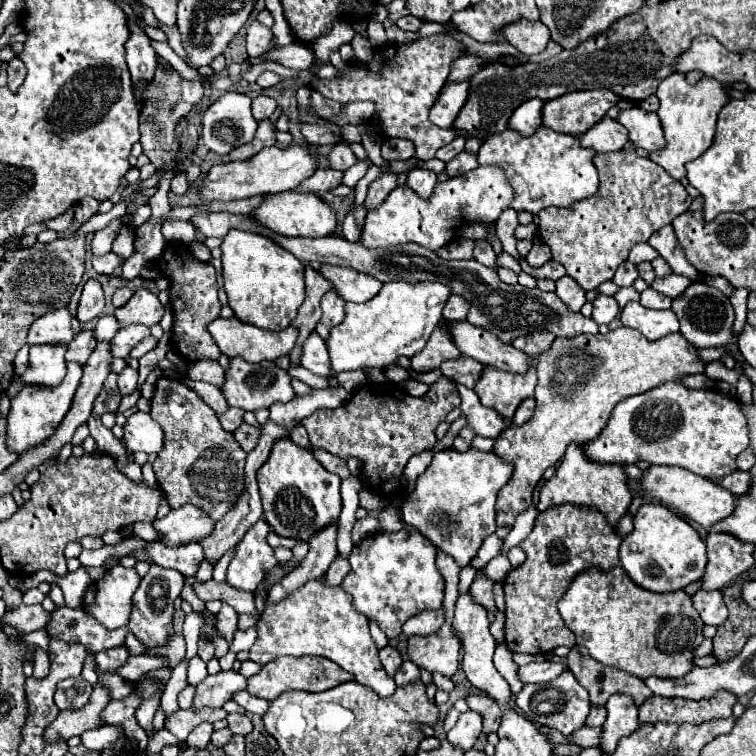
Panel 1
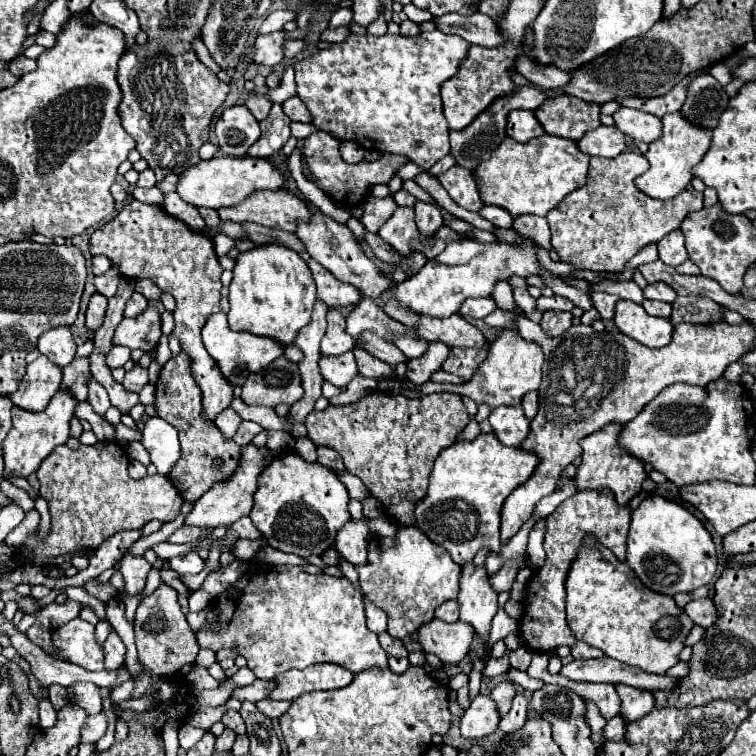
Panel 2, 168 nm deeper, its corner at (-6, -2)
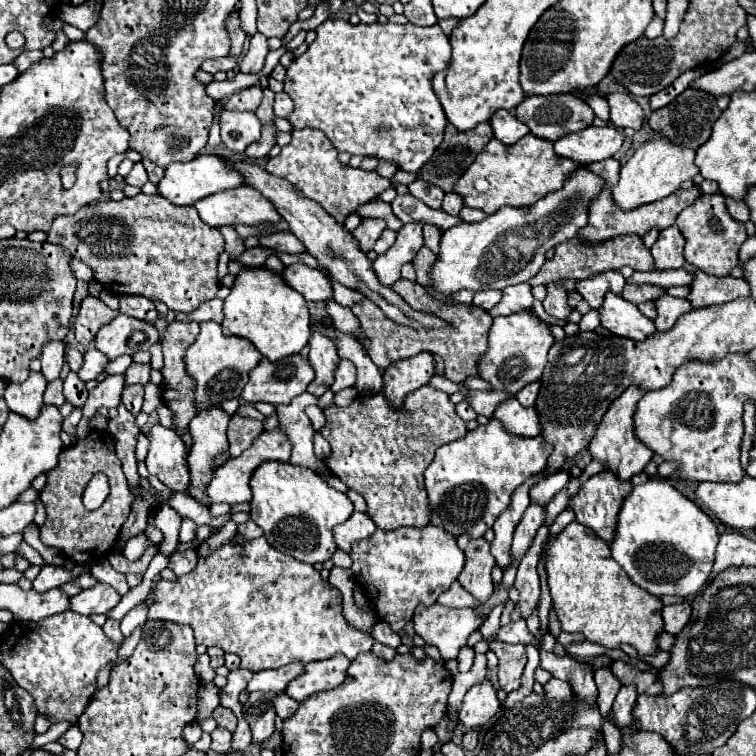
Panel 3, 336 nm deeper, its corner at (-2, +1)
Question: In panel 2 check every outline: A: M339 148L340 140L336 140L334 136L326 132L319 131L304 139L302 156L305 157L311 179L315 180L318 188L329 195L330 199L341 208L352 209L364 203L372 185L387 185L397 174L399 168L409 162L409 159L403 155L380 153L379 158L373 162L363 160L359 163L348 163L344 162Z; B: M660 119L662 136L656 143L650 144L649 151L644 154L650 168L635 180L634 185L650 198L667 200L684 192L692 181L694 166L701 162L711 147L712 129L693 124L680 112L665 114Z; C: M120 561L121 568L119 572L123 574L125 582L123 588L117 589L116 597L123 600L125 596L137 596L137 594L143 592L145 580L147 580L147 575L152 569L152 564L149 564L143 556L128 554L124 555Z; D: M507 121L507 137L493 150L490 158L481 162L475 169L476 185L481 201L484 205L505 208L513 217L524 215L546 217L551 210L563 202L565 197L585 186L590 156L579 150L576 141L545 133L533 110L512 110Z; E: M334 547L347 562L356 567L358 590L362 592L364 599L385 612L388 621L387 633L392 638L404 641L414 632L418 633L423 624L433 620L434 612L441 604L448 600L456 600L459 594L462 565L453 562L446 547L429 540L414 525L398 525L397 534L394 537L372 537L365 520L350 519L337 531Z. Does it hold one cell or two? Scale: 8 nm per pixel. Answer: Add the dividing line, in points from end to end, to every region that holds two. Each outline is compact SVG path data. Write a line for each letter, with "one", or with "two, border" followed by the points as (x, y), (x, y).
A: one
B: one
C: one
D: two, border (544, 133), (525, 142), (519, 142), (510, 136), (507, 137)
E: two, border (371, 536), (367, 541), (366, 561), (356, 567)

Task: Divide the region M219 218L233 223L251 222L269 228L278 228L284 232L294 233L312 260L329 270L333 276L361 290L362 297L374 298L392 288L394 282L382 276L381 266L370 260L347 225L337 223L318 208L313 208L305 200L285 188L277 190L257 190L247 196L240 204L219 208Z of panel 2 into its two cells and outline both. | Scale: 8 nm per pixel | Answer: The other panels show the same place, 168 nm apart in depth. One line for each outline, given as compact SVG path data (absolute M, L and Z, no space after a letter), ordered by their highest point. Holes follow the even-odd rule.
M285 188L274 191L267 189L257 190L247 196L240 204L219 208L217 213L219 218L233 223L251 222L291 233L296 232L300 222L309 223L312 217L310 205Z
M313 205L310 209L312 213L310 222L300 222L294 234L301 240L312 260L319 262L341 282L351 284L355 286L355 289L361 290L362 297L375 299L388 288L392 288L394 282L384 278L380 271L381 266L365 256L361 242L356 239L347 225L337 223L318 208L313 208Z

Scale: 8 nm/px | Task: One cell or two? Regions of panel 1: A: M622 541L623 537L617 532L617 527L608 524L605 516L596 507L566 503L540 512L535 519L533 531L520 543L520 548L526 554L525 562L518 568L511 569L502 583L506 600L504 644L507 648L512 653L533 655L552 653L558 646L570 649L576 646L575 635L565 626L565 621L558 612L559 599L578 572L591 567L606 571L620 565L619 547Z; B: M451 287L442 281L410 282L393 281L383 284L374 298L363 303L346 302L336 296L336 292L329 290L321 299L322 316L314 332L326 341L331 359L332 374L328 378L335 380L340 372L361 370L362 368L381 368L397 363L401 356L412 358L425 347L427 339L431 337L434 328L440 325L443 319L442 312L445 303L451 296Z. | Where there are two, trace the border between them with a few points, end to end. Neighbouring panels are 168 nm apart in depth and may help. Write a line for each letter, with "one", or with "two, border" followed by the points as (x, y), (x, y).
A: one
B: two, border (346, 303), (344, 305), (343, 318), (329, 331), (326, 340)

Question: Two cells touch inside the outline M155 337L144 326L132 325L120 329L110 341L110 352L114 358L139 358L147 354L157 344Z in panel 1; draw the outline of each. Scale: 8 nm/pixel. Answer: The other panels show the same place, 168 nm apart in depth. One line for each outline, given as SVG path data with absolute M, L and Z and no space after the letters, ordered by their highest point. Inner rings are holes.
M132 325L120 329L110 341L110 352L114 358L129 358L131 350L134 350L136 344L138 344L145 336L150 336L151 332L144 326Z
M145 336L142 340L135 345L134 350L131 350L129 354L129 358L134 358L139 361L139 358L143 357L144 354L147 354L154 346L157 344L155 337L153 336Z

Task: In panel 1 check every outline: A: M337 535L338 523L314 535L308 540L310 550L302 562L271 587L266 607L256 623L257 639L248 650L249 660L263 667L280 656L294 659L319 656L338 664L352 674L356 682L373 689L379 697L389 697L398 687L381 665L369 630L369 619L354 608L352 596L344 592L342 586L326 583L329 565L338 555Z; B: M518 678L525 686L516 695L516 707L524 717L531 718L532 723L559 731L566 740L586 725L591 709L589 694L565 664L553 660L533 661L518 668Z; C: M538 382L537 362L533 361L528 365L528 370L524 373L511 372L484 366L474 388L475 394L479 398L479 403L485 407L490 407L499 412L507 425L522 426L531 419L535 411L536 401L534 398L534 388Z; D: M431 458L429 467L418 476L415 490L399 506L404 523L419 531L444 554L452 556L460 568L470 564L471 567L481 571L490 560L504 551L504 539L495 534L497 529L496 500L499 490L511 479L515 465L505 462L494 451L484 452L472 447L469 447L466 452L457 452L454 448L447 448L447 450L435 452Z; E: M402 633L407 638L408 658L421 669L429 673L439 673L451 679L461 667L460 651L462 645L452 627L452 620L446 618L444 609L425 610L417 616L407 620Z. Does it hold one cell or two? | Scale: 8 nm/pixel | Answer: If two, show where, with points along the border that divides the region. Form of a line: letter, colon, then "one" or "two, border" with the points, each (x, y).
A: two, border (325, 575), (318, 575), (305, 581), (275, 603), (266, 605)
B: two, border (568, 669), (549, 682), (525, 684)
C: two, border (533, 396), (528, 395), (516, 407), (511, 420), (512, 424)
D: two, border (494, 533), (491, 533), (480, 544), (470, 563)
E: two, border (445, 617), (434, 632), (426, 635), (410, 635), (407, 638)

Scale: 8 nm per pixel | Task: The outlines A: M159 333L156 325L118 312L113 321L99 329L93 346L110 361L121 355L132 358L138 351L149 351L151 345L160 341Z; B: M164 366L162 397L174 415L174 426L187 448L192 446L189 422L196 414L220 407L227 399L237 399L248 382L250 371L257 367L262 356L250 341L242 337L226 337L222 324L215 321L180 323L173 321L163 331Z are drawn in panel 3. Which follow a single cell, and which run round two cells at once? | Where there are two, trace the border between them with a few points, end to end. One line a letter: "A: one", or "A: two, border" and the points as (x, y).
A: one
B: two, border (200, 324), (197, 334), (183, 355), (184, 371), (193, 382), (192, 401), (196, 413)

